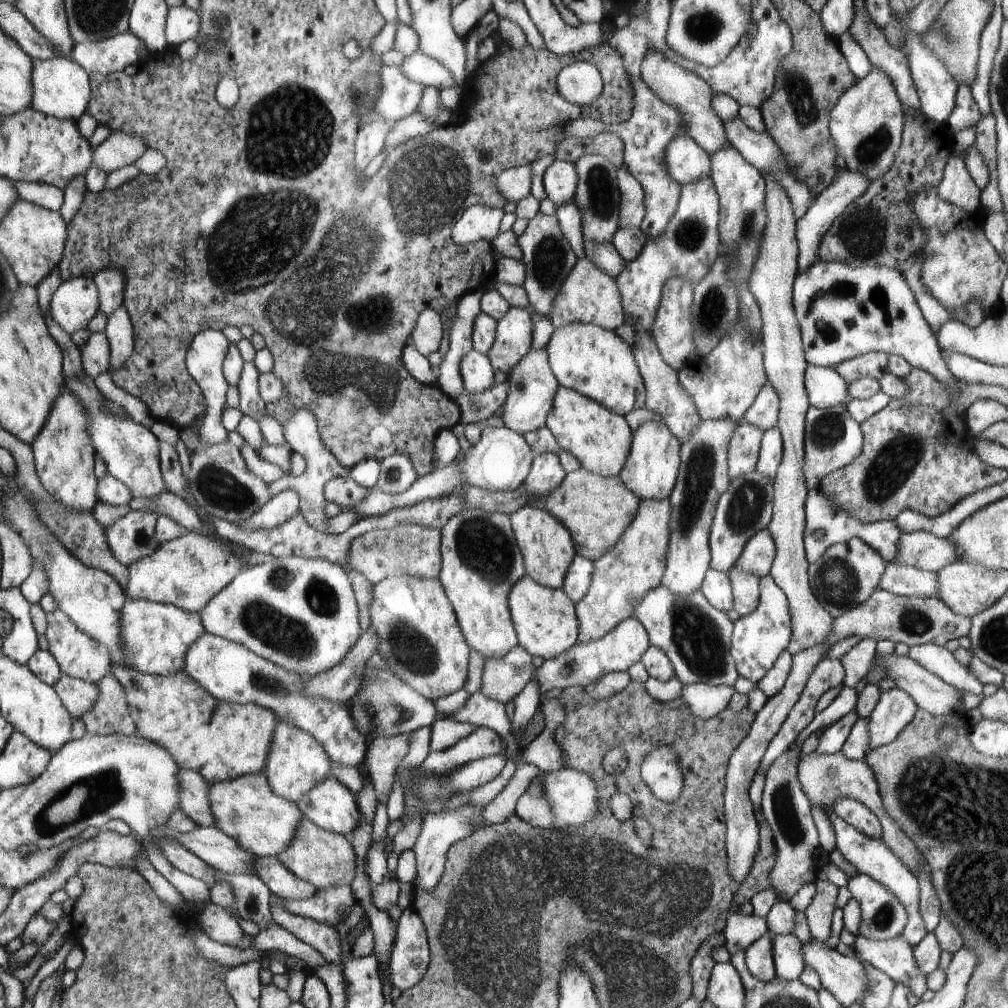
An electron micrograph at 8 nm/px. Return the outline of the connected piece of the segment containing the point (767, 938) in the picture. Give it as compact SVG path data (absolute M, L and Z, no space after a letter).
M771 931L766 932L744 950L746 968L760 982L770 982L777 977L774 960L772 960L774 938L776 938L776 935Z

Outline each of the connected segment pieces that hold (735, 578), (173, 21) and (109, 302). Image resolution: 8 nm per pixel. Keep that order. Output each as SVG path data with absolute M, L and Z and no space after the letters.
M736 564L726 570L726 576L732 586L733 608L740 617L749 616L759 604L760 576L742 572Z
M184 4L170 7L166 16L166 42L179 46L188 40L195 40L200 30L198 11L191 10Z
M116 266L100 270L93 279L99 293L99 312L106 319L123 306L124 274Z

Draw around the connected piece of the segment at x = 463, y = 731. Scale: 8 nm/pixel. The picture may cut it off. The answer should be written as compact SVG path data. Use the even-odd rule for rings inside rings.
M451 716L440 717L429 727L429 751L442 752L472 734L476 728L474 724L460 723Z

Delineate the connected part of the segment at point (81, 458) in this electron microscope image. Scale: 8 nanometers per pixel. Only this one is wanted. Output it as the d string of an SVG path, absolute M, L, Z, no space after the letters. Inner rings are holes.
M64 387L56 396L48 420L31 446L36 476L44 490L62 506L78 512L92 512L98 502L98 480L94 472L96 454L88 436L88 426L90 418L84 412L82 402Z

